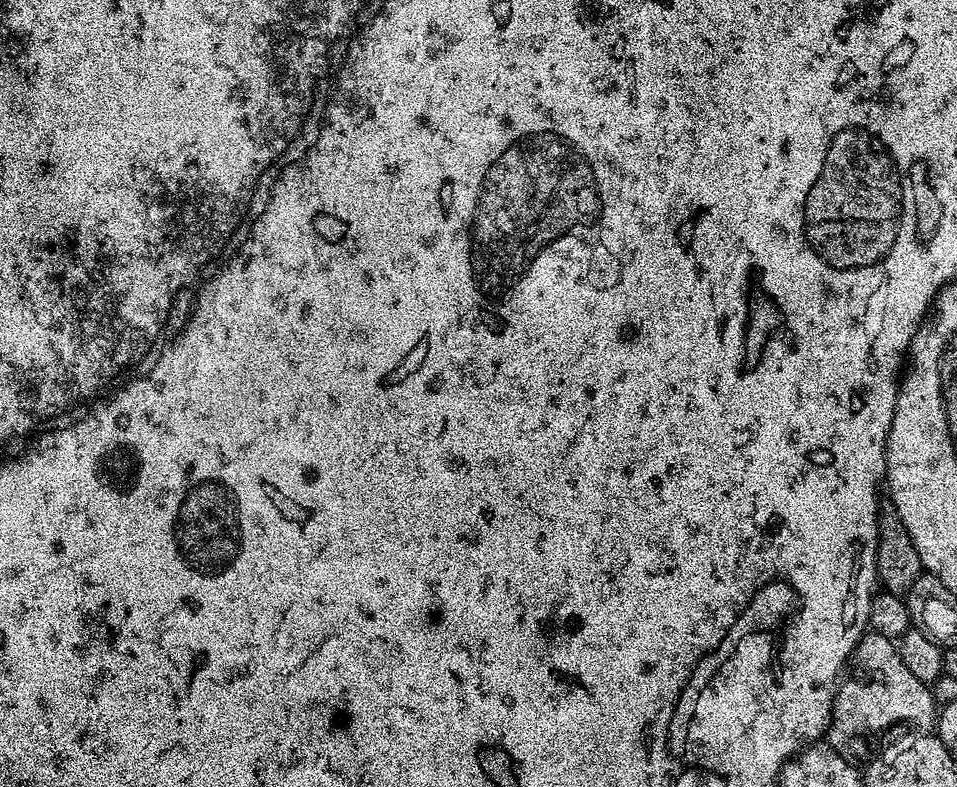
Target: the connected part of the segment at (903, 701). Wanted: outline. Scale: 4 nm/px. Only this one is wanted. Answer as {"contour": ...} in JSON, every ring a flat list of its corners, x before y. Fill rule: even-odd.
{"contour":[[865,631,864,635,860,637,859,644,856,645,855,664,856,676,850,677,848,681,845,679,837,687,836,697,832,703,832,722,826,733,826,742,832,748,843,749,843,744,851,736,860,736,863,732,884,732,887,728,894,727,895,724,904,724,900,726,928,726,935,721,938,715,938,701,933,689,918,678,914,678,914,674,910,674,906,662,902,662,899,647,893,641,886,639,885,636,877,632]]}

